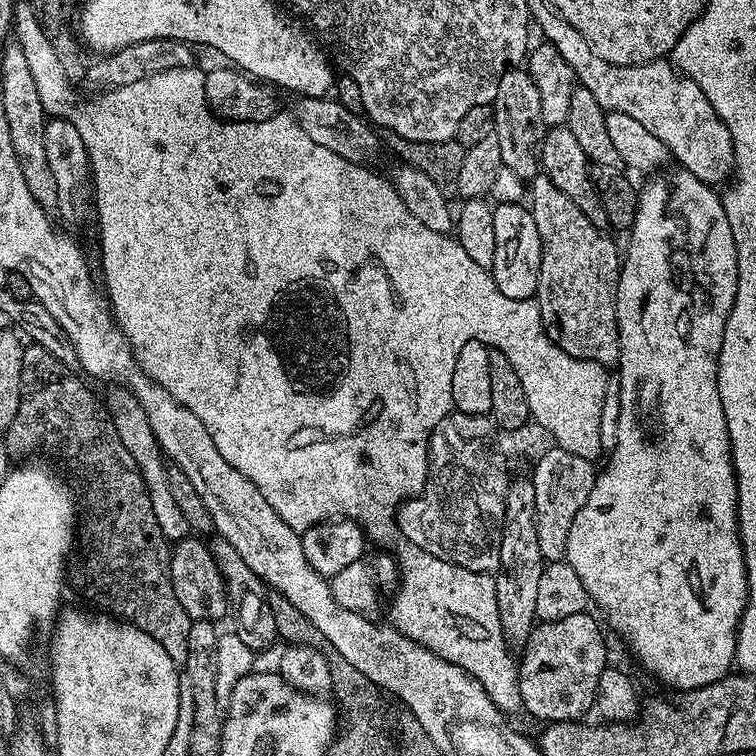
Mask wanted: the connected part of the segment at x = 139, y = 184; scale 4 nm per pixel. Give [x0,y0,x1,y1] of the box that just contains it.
[80,66,522,713]

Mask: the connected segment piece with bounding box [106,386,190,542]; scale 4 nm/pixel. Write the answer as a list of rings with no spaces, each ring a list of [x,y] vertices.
[[[112,386],[106,396],[108,416],[114,422],[114,430],[118,430],[118,438],[122,438],[122,446],[126,446],[130,458],[138,466],[142,474],[142,482],[146,482],[146,490],[150,494],[150,507],[154,510],[154,519],[157,520],[162,534],[169,542],[184,539],[189,535],[190,529],[186,522],[182,509],[170,494],[170,478],[168,477],[168,464],[163,452],[158,446],[158,438],[154,438],[154,430],[150,430],[150,418],[146,418],[146,410],[142,410],[142,404],[134,398],[134,394],[126,388]]]

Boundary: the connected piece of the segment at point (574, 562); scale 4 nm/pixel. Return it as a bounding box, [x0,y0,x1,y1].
[564,170,748,690]

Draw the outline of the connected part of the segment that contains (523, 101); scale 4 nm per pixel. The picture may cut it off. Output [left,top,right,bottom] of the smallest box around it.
[492,66,546,182]

